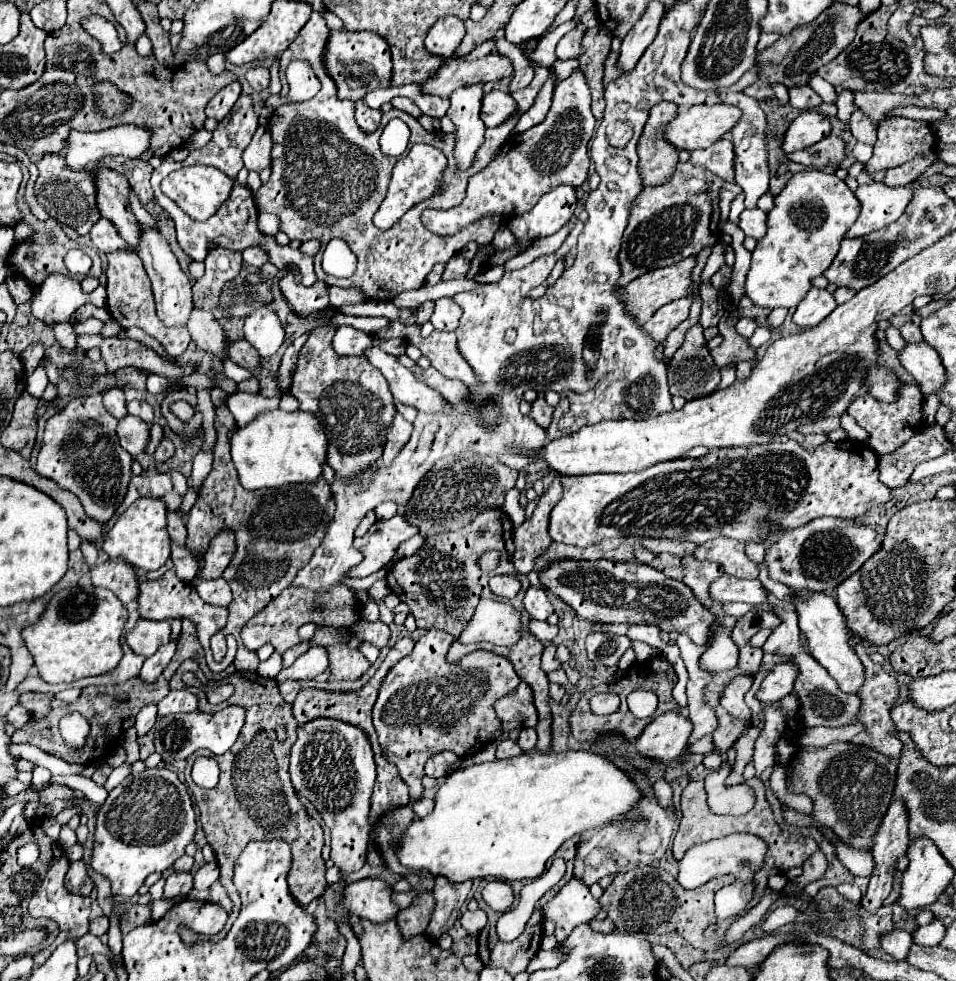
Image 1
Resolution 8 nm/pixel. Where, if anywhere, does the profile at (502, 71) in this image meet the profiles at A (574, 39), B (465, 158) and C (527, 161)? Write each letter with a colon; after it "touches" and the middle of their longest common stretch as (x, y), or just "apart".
A: apart
B: touches (464, 85)
C: apart

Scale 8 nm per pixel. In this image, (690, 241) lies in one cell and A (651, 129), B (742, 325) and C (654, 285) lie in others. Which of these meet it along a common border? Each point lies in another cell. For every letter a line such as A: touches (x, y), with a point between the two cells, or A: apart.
A: touches (666, 181)
B: apart
C: touches (656, 268)

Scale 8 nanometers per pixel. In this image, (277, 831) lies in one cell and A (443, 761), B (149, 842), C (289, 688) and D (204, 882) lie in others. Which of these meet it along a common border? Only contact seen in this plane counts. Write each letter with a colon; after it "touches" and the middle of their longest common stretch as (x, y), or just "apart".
A: apart
B: touches (189, 791)
C: touches (281, 696)
D: touches (219, 868)

